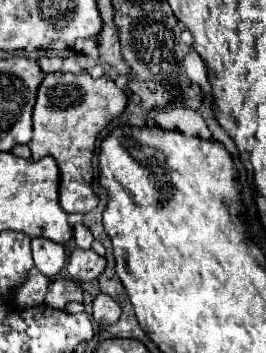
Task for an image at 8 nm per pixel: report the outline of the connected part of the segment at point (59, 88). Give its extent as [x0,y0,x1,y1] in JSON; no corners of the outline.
[28,71,128,214]

